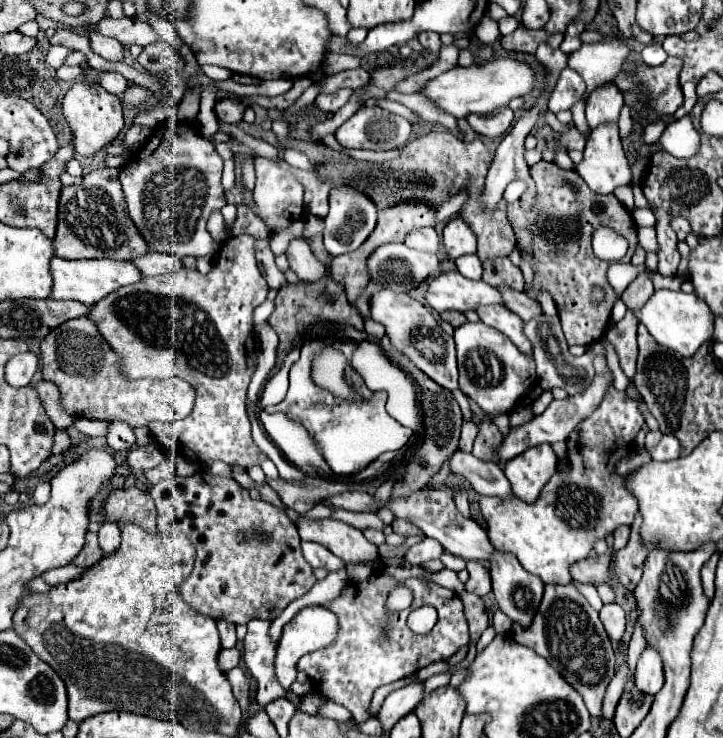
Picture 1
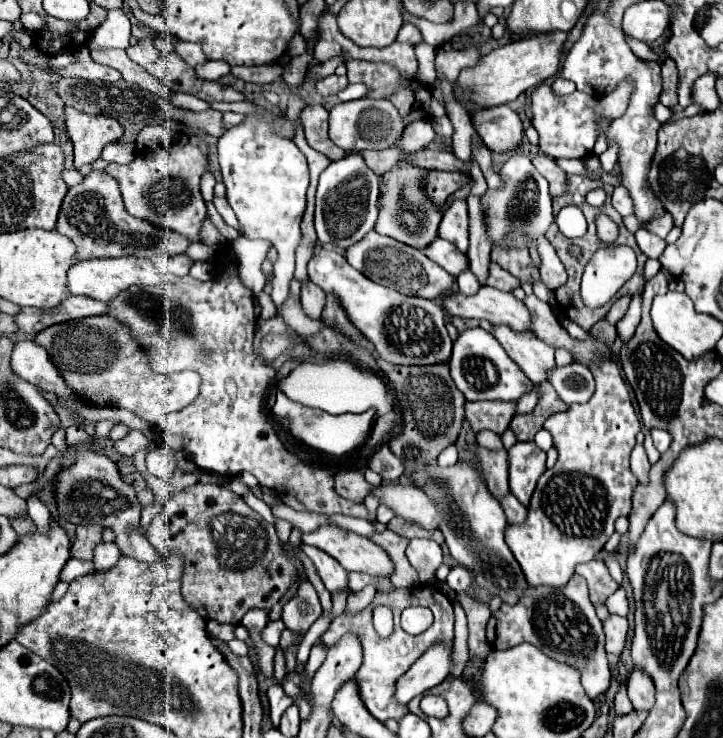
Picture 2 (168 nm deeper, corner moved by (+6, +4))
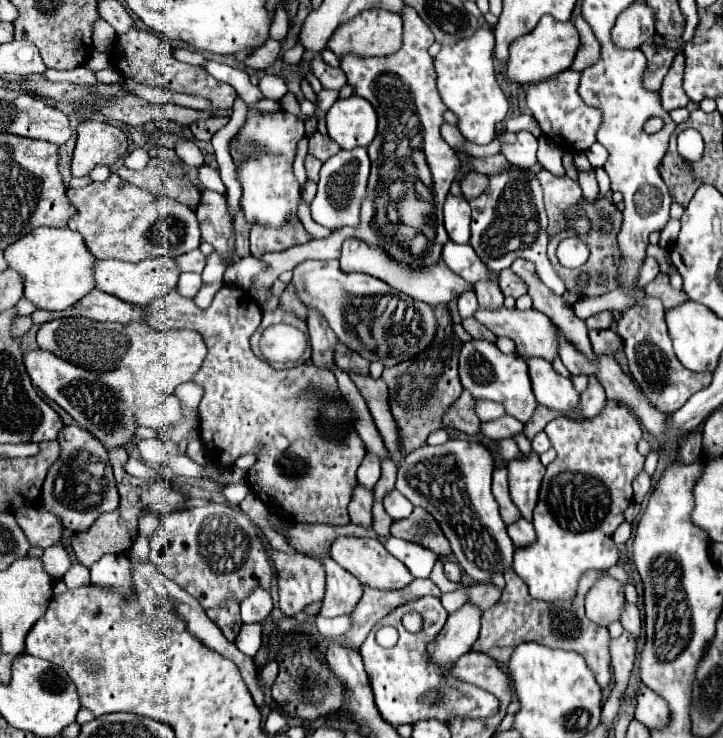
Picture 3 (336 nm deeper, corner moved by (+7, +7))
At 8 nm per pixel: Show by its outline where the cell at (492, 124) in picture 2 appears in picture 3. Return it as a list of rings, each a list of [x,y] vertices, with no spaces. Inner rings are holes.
[[[520,131],[516,143],[502,147],[502,155],[514,167],[520,167],[520,169],[532,169],[538,163],[536,151],[538,151],[538,139],[528,131]]]

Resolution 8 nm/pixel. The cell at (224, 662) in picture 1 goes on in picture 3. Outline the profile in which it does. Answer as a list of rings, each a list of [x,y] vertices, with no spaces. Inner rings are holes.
[[[262,623],[242,625],[234,643],[242,653],[246,653],[248,657],[254,657],[256,651],[260,649],[260,645],[262,645]]]

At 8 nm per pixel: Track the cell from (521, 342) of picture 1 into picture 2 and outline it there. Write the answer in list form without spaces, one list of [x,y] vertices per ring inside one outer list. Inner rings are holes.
[[[495,324],[493,336],[533,384],[547,380],[547,370],[555,366],[555,348],[551,344],[545,344],[533,332],[513,332],[505,324]]]

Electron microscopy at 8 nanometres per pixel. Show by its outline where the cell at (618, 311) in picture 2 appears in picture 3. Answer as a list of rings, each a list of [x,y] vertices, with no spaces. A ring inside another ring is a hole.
[[[602,311],[602,313],[586,319],[588,329],[610,329],[612,323],[614,323],[614,315],[610,311]]]

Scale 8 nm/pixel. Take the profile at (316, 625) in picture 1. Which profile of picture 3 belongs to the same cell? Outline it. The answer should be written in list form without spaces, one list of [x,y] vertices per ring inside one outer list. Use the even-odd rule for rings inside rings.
[[[270,549],[270,561],[276,569],[278,605],[288,617],[300,613],[306,605],[320,601],[326,591],[324,567],[320,561],[308,555],[288,555]]]

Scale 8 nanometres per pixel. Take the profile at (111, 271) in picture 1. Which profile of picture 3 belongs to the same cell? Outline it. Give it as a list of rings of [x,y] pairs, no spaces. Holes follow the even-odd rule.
[[[156,257],[156,259],[144,259],[140,263],[126,263],[118,259],[108,259],[108,261],[98,261],[94,269],[94,279],[96,287],[120,297],[122,301],[134,303],[134,305],[148,305],[150,301],[156,301],[164,293],[176,289],[180,277],[180,269],[174,259],[170,257]]]

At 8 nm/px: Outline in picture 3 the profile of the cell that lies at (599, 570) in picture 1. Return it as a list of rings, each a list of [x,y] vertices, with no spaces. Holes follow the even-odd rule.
[[[604,575],[586,597],[586,615],[596,625],[608,627],[612,621],[620,621],[624,605],[624,587],[616,579]]]

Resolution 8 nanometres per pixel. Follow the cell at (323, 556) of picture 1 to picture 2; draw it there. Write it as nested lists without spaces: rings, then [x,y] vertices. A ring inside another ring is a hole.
[[[301,544],[301,550],[313,562],[313,566],[317,568],[317,574],[321,576],[321,580],[329,592],[347,590],[347,570],[337,560],[331,560],[331,556],[327,556],[327,552],[323,552],[315,546],[309,546],[309,544]]]

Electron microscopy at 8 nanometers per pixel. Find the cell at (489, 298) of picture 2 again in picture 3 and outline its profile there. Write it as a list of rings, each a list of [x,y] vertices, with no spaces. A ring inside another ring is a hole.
[[[500,307],[498,311],[488,311],[488,309],[478,309],[474,315],[482,325],[486,325],[494,335],[498,337],[508,337],[516,343],[516,353],[524,359],[532,359],[532,357],[542,357],[546,361],[554,361],[558,357],[558,331],[552,325],[552,321],[534,309],[528,311],[520,311],[520,309],[506,309]]]

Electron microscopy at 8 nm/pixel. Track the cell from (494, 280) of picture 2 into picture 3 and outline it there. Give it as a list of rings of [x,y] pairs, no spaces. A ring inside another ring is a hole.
[[[506,269],[506,271],[502,271],[498,275],[498,283],[500,283],[502,293],[504,295],[512,295],[514,299],[526,295],[526,291],[528,291],[528,285],[518,275],[514,275],[510,269]]]

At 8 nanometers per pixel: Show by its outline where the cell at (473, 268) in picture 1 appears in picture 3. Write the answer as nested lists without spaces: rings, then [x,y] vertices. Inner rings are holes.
[[[474,291],[462,293],[462,295],[460,295],[460,299],[458,299],[458,311],[460,311],[460,317],[462,317],[462,319],[474,317],[476,309],[478,309],[478,303],[476,303],[476,293],[474,293]]]

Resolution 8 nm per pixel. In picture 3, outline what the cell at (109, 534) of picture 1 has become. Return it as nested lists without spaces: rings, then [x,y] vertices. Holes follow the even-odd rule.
[[[106,555],[90,567],[92,585],[106,587],[114,591],[124,591],[124,595],[134,593],[132,565],[122,555]]]

